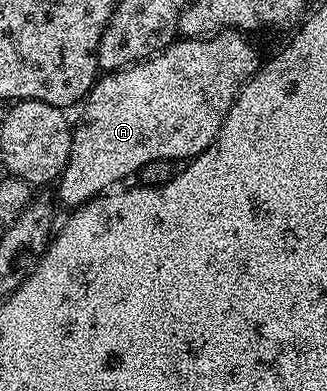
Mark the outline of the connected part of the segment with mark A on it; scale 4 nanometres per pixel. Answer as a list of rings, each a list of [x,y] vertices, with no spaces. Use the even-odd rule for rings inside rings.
[[[220,31],[218,34],[210,35],[206,39],[186,39],[180,37],[177,38],[176,42],[171,43],[165,51],[158,52],[150,59],[143,59],[141,63],[134,63],[131,67],[126,67],[122,71],[110,71],[101,74],[96,82],[93,83],[92,90],[88,92],[86,98],[83,100],[82,108],[84,107],[84,112],[80,115],[80,124],[77,122],[72,132],[70,157],[66,161],[64,171],[54,187],[57,197],[68,206],[68,209],[82,207],[91,199],[95,199],[105,194],[109,189],[115,188],[119,184],[116,183],[119,179],[124,179],[127,175],[135,176],[142,169],[142,165],[146,165],[150,161],[158,161],[159,159],[187,161],[201,155],[218,137],[218,133],[224,124],[224,118],[230,113],[230,109],[234,105],[237,95],[240,93],[240,88],[262,66],[262,58],[260,59],[259,53],[252,48],[252,43],[248,39],[251,38],[239,31]]]

